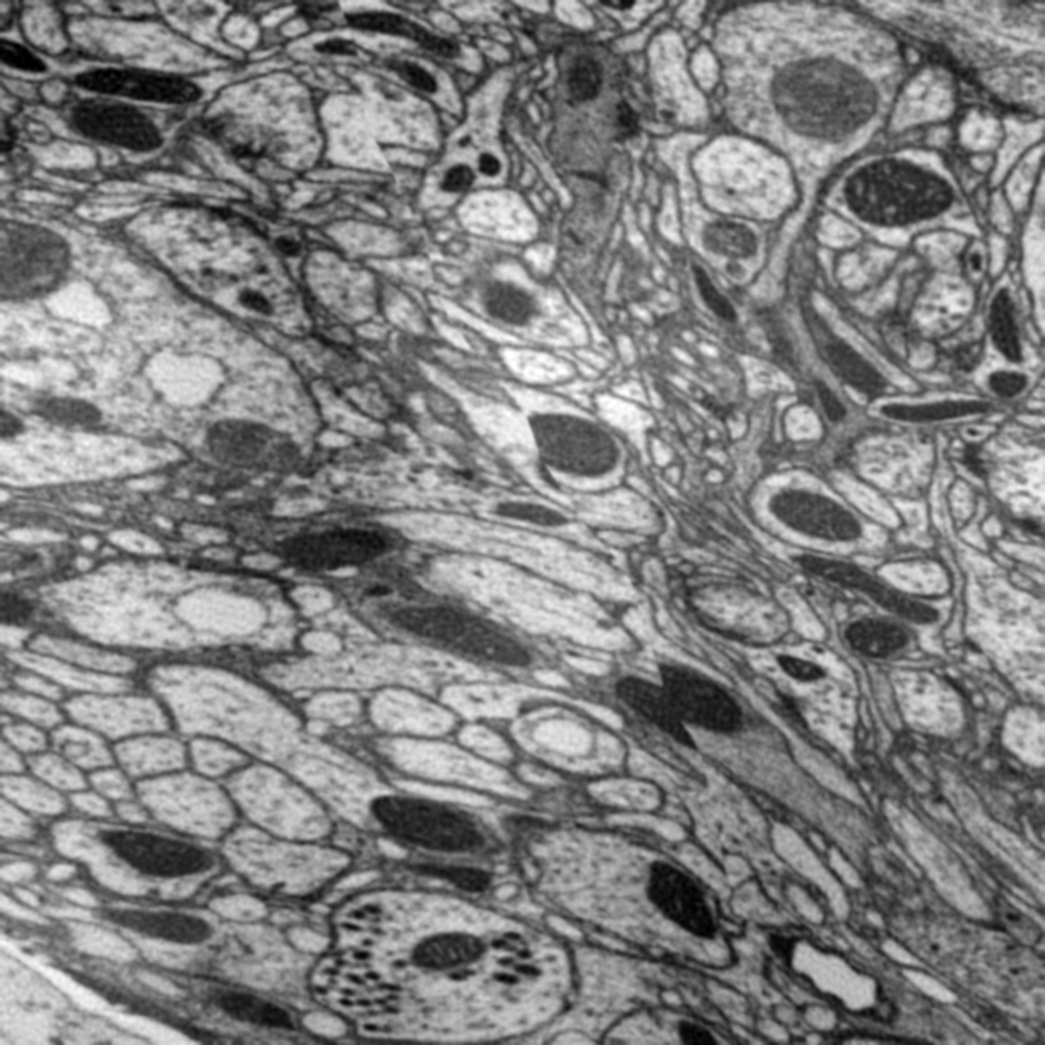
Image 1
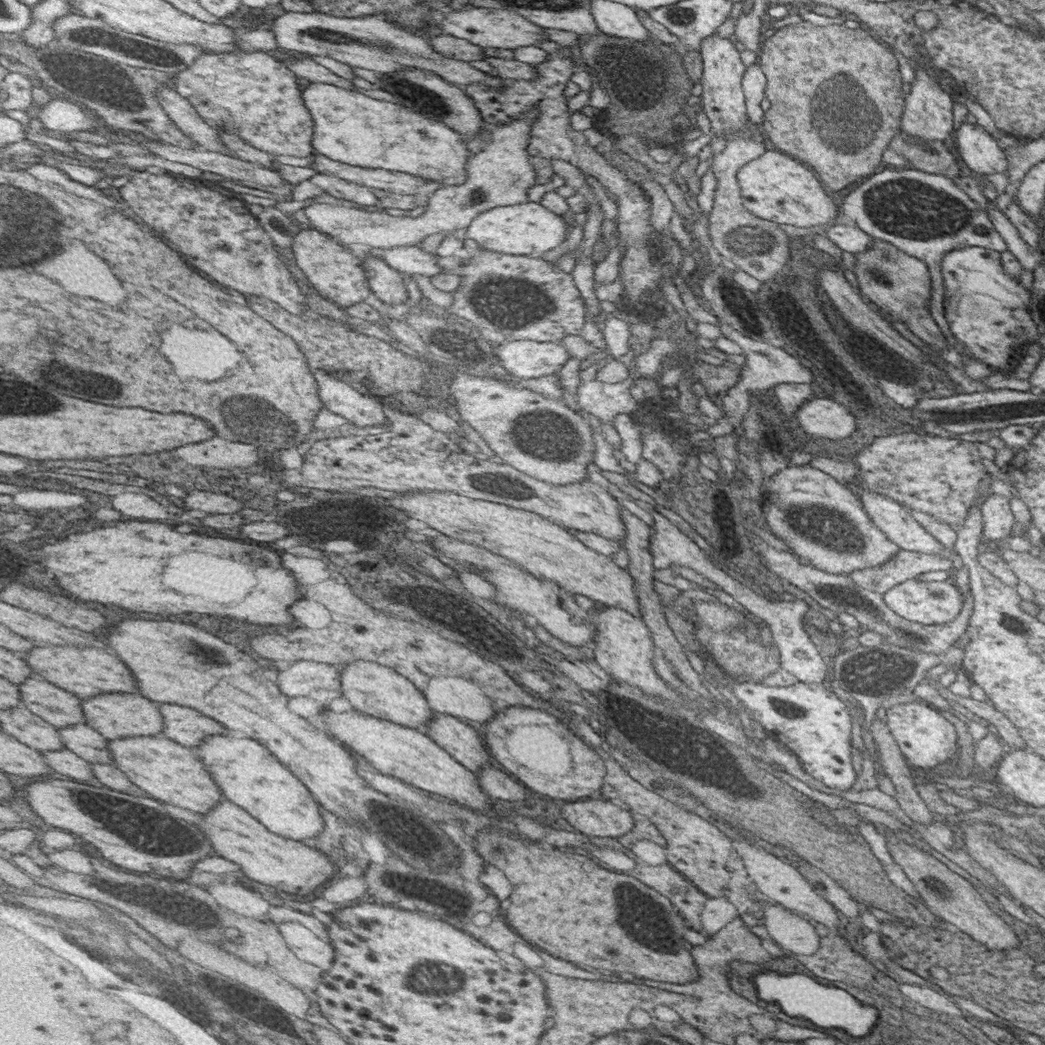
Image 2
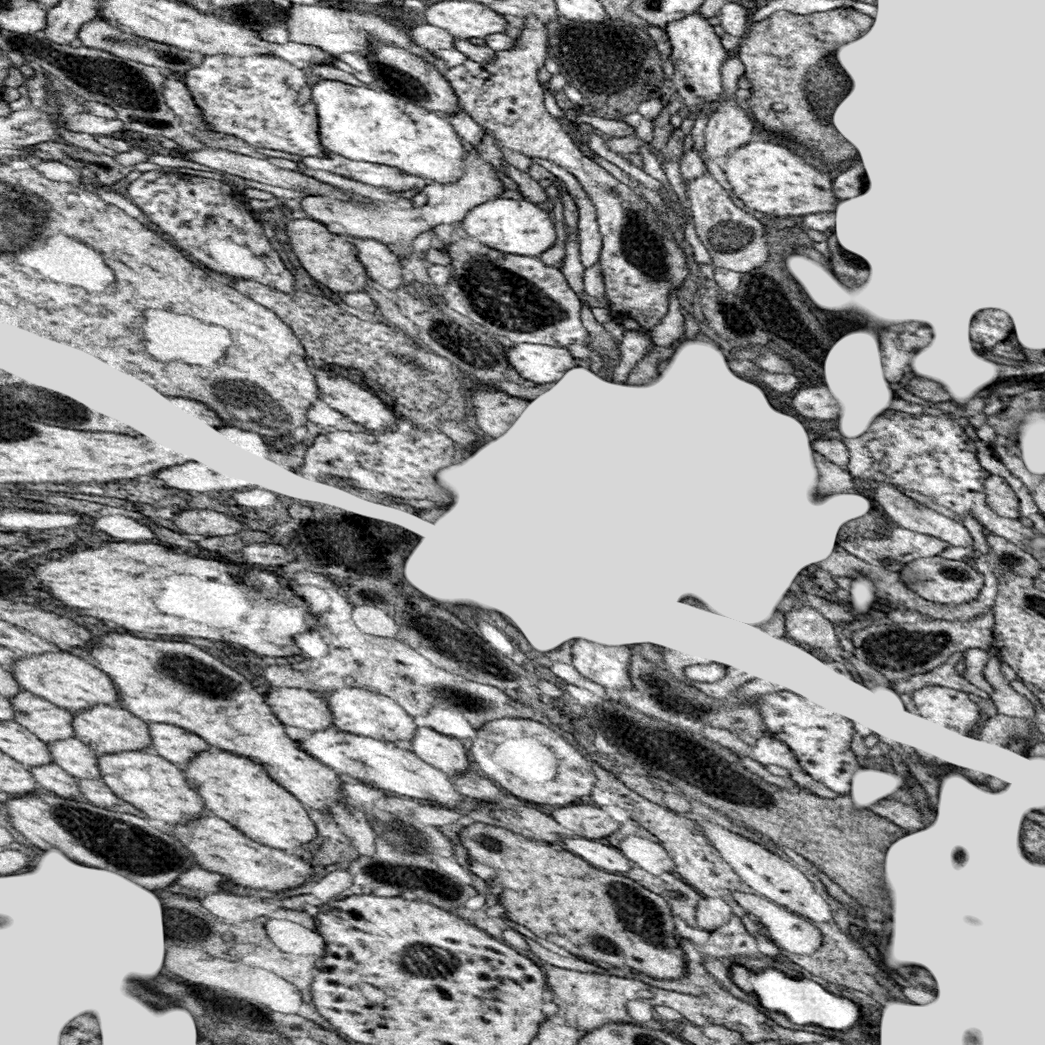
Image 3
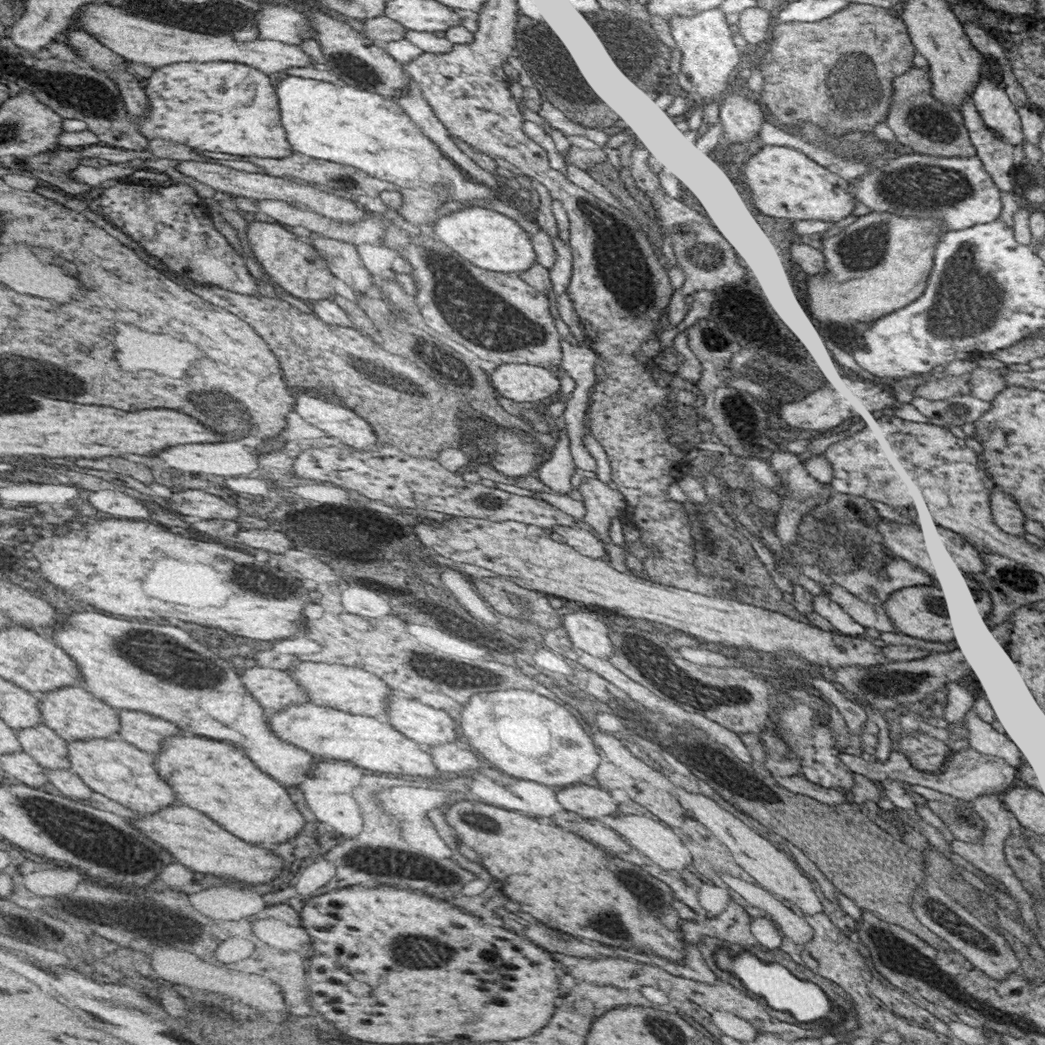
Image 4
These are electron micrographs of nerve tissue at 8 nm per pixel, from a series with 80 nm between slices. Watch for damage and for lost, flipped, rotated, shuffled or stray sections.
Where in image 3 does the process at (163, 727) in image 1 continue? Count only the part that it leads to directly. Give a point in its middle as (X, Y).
(71, 682)

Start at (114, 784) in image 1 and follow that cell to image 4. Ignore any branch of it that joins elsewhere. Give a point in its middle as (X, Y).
(46, 746)

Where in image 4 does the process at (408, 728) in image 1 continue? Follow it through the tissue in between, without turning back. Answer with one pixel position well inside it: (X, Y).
(333, 685)

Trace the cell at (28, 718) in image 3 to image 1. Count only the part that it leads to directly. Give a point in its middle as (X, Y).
(90, 750)

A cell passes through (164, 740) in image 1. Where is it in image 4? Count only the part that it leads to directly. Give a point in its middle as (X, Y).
(76, 714)

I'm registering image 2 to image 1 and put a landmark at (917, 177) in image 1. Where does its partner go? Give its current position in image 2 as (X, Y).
(930, 197)

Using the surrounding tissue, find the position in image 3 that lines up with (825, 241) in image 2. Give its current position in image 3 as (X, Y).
(813, 228)

